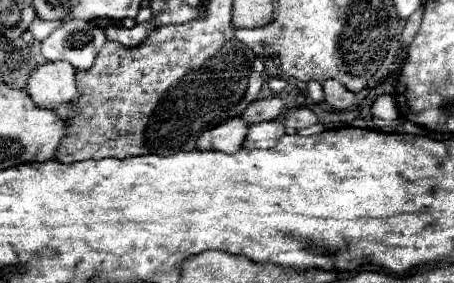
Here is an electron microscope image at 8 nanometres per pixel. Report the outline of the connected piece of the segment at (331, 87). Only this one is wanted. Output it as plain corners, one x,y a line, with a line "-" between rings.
325,81
323,91
325,91
325,101
333,109
349,109
353,103
353,93
345,89
339,81

